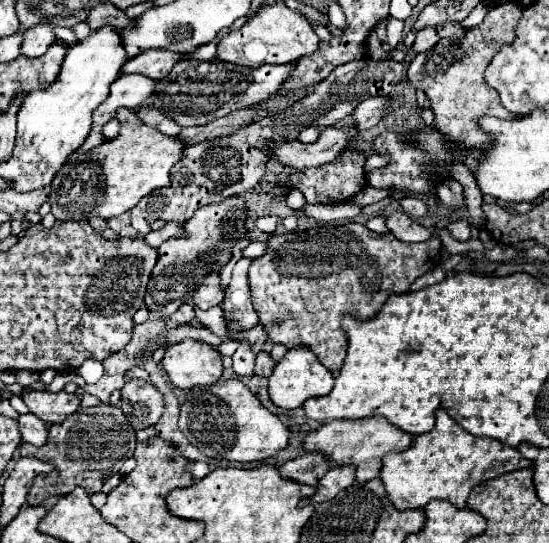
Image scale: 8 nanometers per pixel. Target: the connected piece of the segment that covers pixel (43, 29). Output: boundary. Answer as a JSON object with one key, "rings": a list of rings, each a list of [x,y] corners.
{"rings":[[[37,24],[23,34],[21,42],[21,56],[25,58],[39,58],[45,50],[55,42],[53,26],[51,24]]]}

